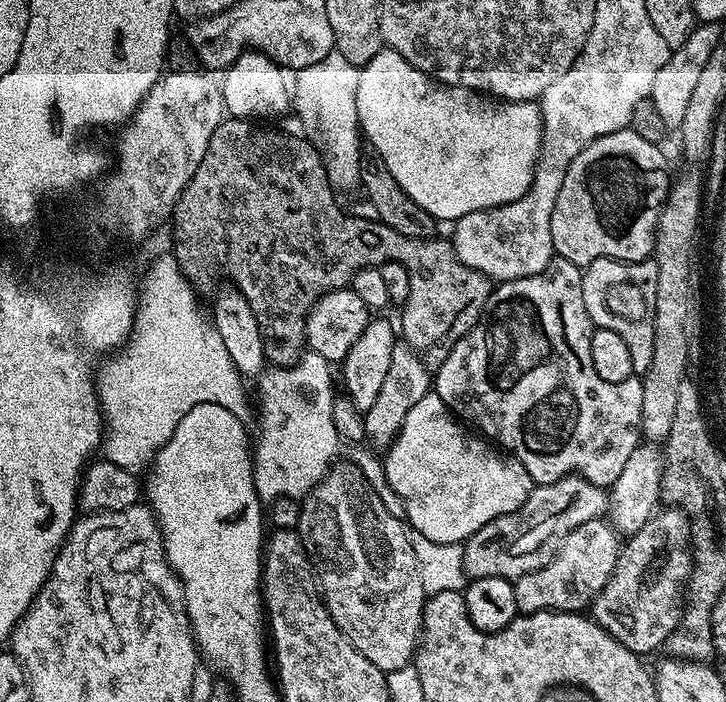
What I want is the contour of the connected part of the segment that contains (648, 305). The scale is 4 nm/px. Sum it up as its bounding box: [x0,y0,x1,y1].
[582,259,658,377]

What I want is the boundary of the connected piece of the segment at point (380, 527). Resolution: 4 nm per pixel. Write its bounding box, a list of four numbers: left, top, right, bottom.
[298,463,426,674]

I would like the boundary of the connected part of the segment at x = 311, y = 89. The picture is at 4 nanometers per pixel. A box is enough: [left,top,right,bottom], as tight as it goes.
[294,50,362,189]

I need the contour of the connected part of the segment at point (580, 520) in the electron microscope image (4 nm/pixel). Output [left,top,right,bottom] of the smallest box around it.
[463,474,609,582]

